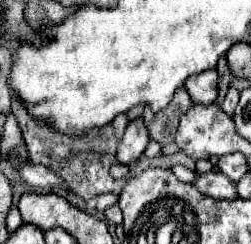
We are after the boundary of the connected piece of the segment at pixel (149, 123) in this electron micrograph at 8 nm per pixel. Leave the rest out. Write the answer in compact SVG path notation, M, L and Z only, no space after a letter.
M181 87L181 89L175 91L171 103L163 111L153 113L149 107L145 107L145 113L141 115L141 119L145 121L145 127L149 131L149 137L155 139L155 141L159 141L161 145L173 143L173 137L175 137L179 119L187 113L187 109L191 105L193 103L191 103L187 91Z

